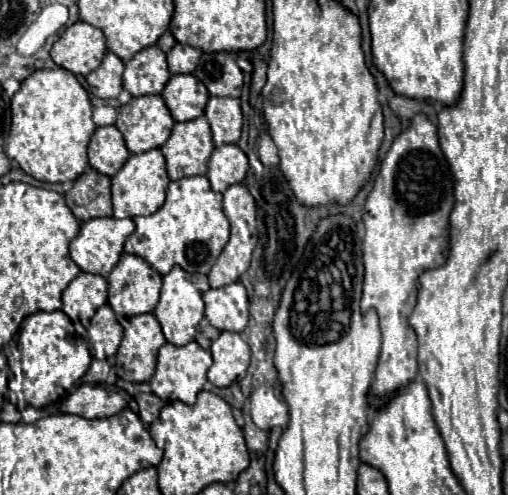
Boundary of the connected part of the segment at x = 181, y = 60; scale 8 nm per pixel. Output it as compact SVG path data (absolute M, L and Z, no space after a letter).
M176 44L168 52L168 66L172 74L190 74L194 72L196 64L200 58L200 50L186 46L186 44Z

